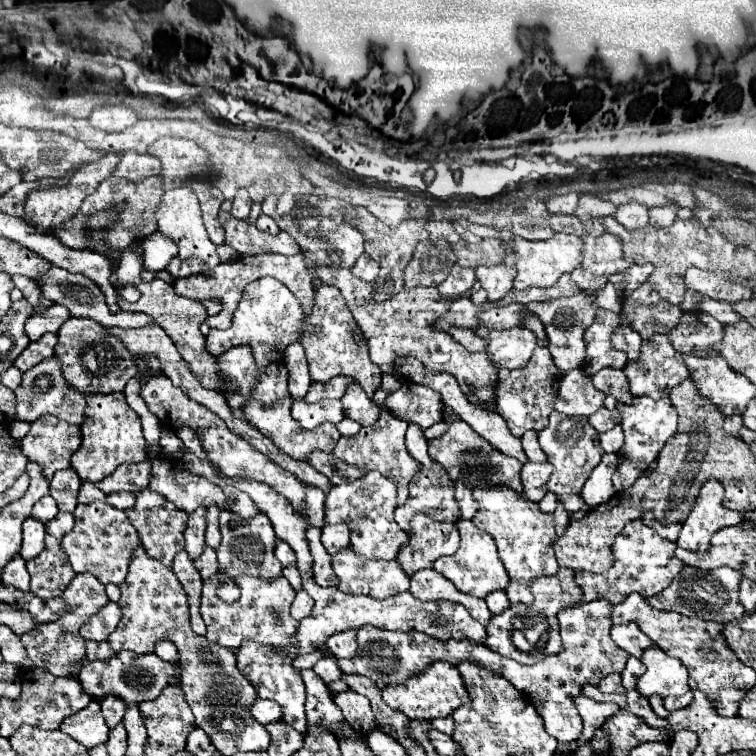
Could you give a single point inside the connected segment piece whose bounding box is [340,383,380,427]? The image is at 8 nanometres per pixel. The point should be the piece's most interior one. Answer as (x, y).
(358, 407)

